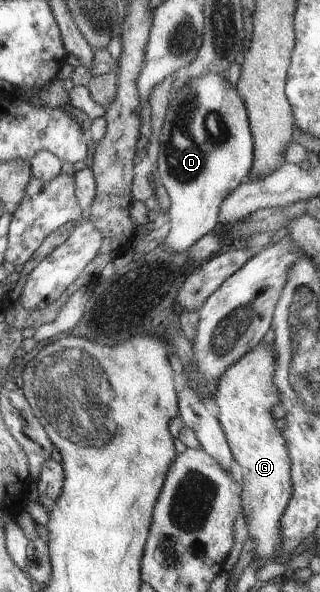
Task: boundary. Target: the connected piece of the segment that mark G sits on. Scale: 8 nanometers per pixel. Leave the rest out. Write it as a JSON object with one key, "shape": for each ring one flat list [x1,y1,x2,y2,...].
{"shape":[[257,344,219,376,213,404,233,458,242,468,242,511,249,537,255,542,256,558,277,557,283,546,281,516,292,496,289,450,283,432,275,426,277,418,272,415,273,406,281,402,273,374,273,344]]}

